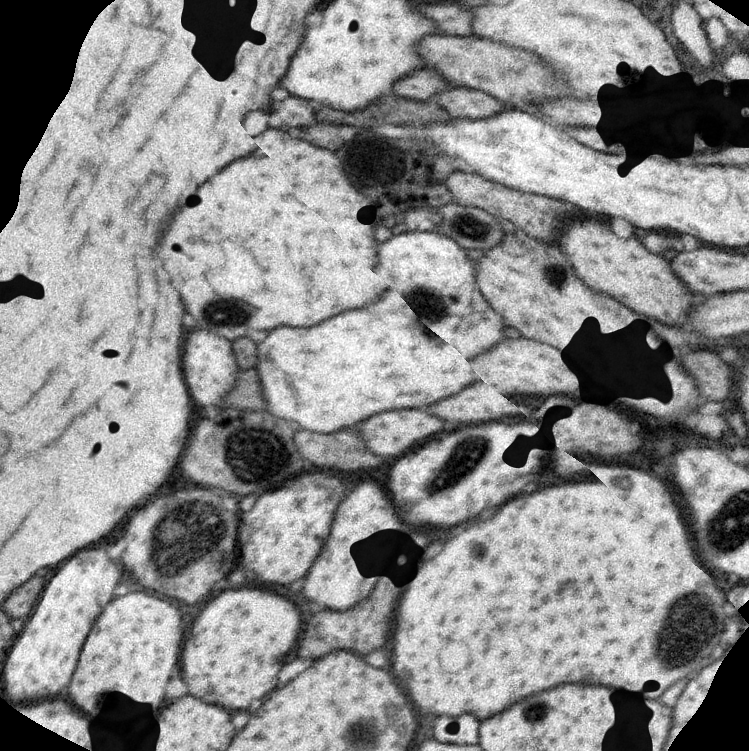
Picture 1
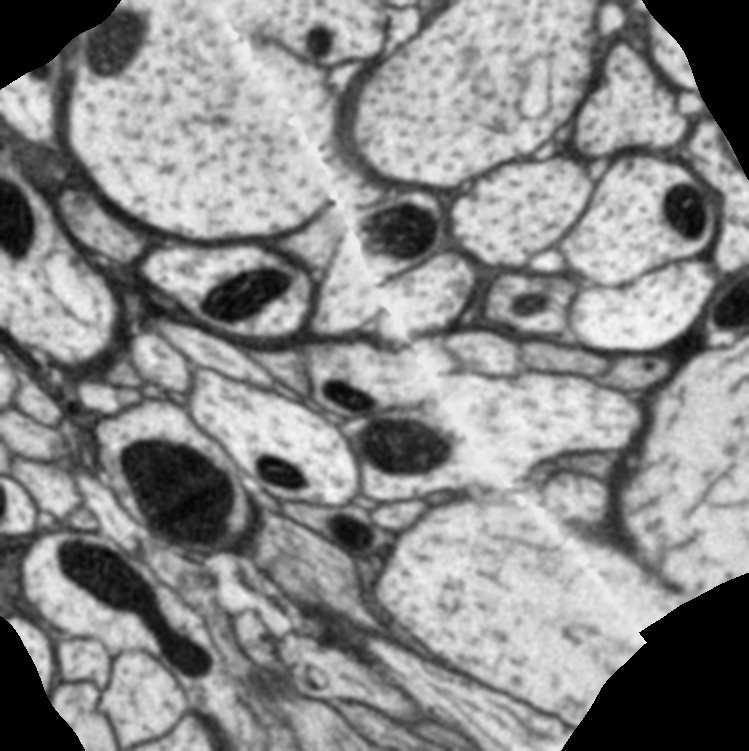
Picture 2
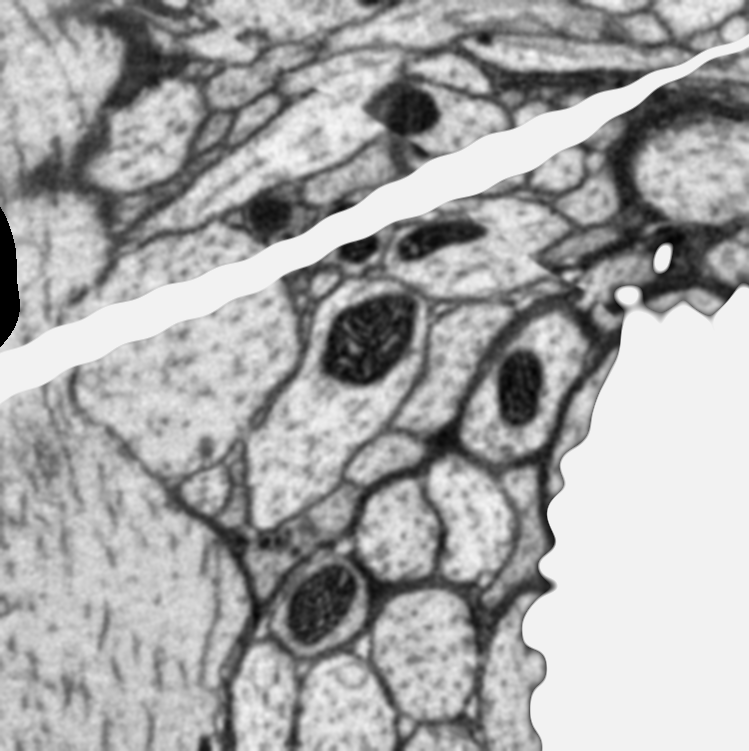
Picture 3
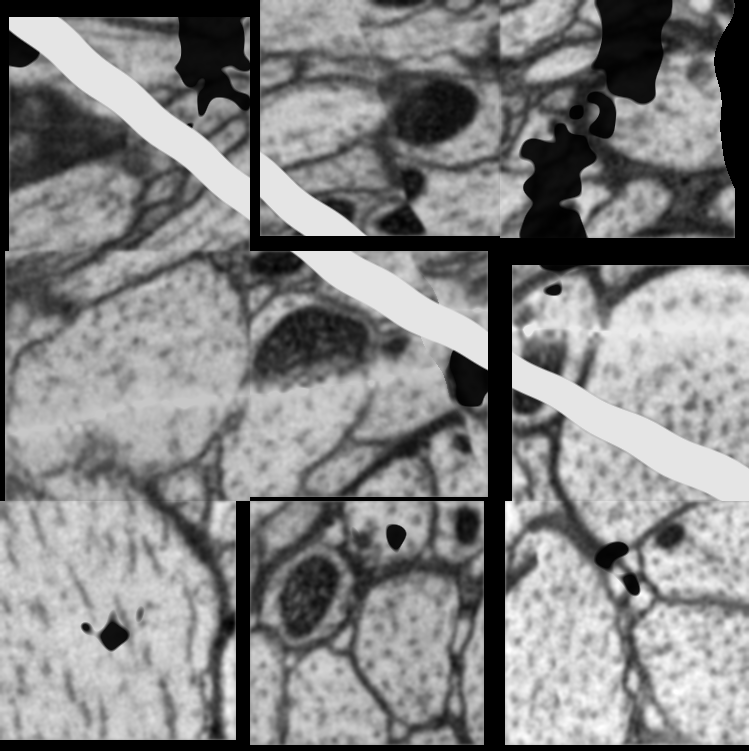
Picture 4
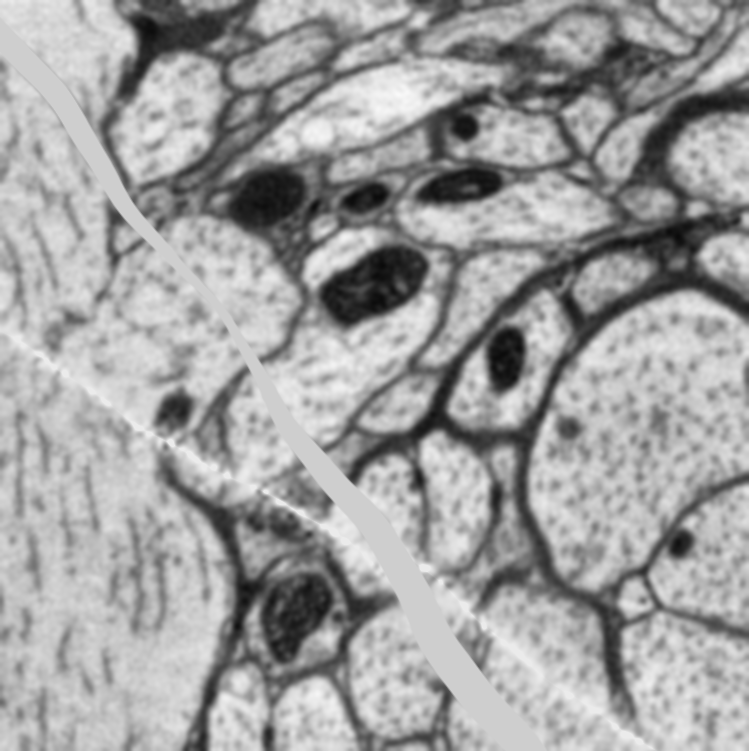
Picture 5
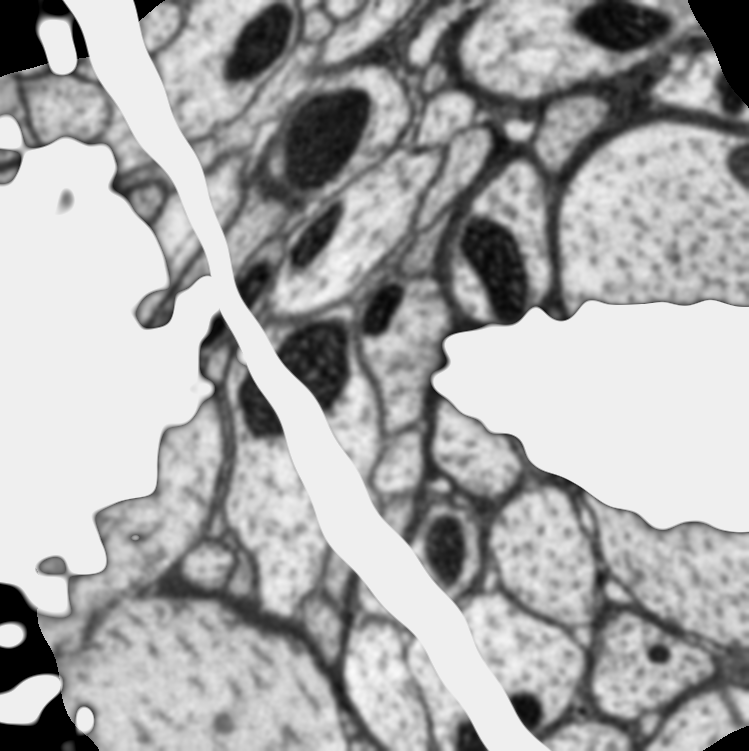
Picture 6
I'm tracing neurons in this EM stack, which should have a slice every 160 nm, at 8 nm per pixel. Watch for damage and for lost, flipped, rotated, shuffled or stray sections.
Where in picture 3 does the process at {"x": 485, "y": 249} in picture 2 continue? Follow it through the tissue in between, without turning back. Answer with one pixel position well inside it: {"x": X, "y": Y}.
{"x": 423, "y": 639}

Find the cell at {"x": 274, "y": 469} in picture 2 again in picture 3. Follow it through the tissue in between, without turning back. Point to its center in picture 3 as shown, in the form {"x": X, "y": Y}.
{"x": 468, "y": 257}

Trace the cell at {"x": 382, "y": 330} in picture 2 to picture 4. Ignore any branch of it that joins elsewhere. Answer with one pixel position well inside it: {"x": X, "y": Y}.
{"x": 391, "y": 519}

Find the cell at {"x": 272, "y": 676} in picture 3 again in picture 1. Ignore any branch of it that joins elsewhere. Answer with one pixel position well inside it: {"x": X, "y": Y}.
{"x": 43, "y": 660}

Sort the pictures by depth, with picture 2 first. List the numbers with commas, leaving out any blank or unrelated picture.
2, 6, 4, 3, 5, 1

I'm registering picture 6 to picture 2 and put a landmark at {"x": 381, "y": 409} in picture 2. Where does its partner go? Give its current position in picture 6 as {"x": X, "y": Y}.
{"x": 352, "y": 369}

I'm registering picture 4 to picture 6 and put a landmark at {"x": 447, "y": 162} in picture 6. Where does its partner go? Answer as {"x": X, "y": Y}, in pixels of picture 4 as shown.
{"x": 507, "y": 203}

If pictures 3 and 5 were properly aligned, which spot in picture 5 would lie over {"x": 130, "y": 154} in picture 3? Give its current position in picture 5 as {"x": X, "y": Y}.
{"x": 115, "y": 153}

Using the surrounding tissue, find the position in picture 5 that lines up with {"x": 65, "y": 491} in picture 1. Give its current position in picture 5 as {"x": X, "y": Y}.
{"x": 164, "y": 651}

